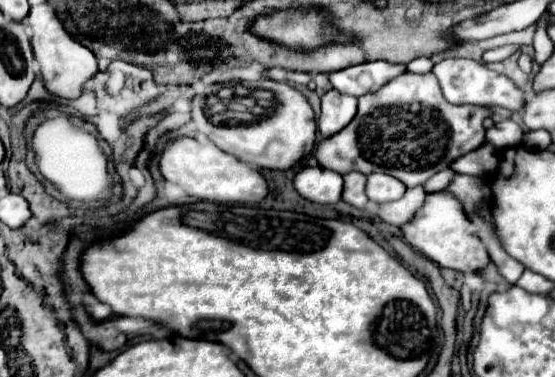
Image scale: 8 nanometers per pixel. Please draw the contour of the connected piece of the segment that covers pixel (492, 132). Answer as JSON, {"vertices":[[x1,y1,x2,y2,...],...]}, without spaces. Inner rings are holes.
{"vertices":[[512,119,500,121,492,129,486,131,486,141,496,145,498,149,518,147,518,145,522,145,522,137,524,137,522,127,518,123,514,123]]}

